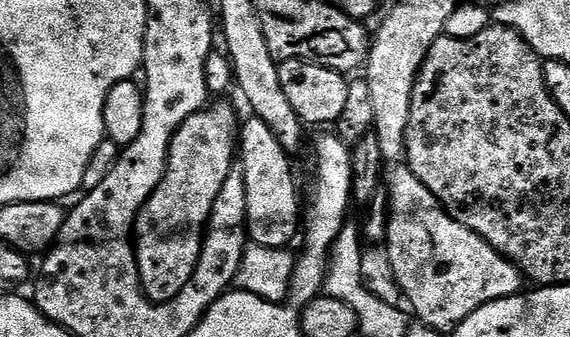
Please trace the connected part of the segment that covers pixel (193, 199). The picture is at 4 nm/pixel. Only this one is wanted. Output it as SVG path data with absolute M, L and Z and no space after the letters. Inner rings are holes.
M216 101L204 108L203 111L194 113L190 117L186 117L186 121L174 133L172 144L168 150L168 164L164 170L162 181L154 193L144 203L144 208L141 209L140 214L136 216L136 225L134 228L134 250L136 253L136 268L140 274L140 286L143 287L145 295L154 303L165 303L174 297L178 297L178 293L182 293L182 289L186 289L186 285L190 281L190 277L194 277L194 269L200 260L200 251L204 248L204 236L208 220L212 217L212 210L214 209L214 201L218 201L218 193L222 193L222 185L226 185L226 177L232 171L234 160L238 155L238 119L236 123L236 111L226 101Z

